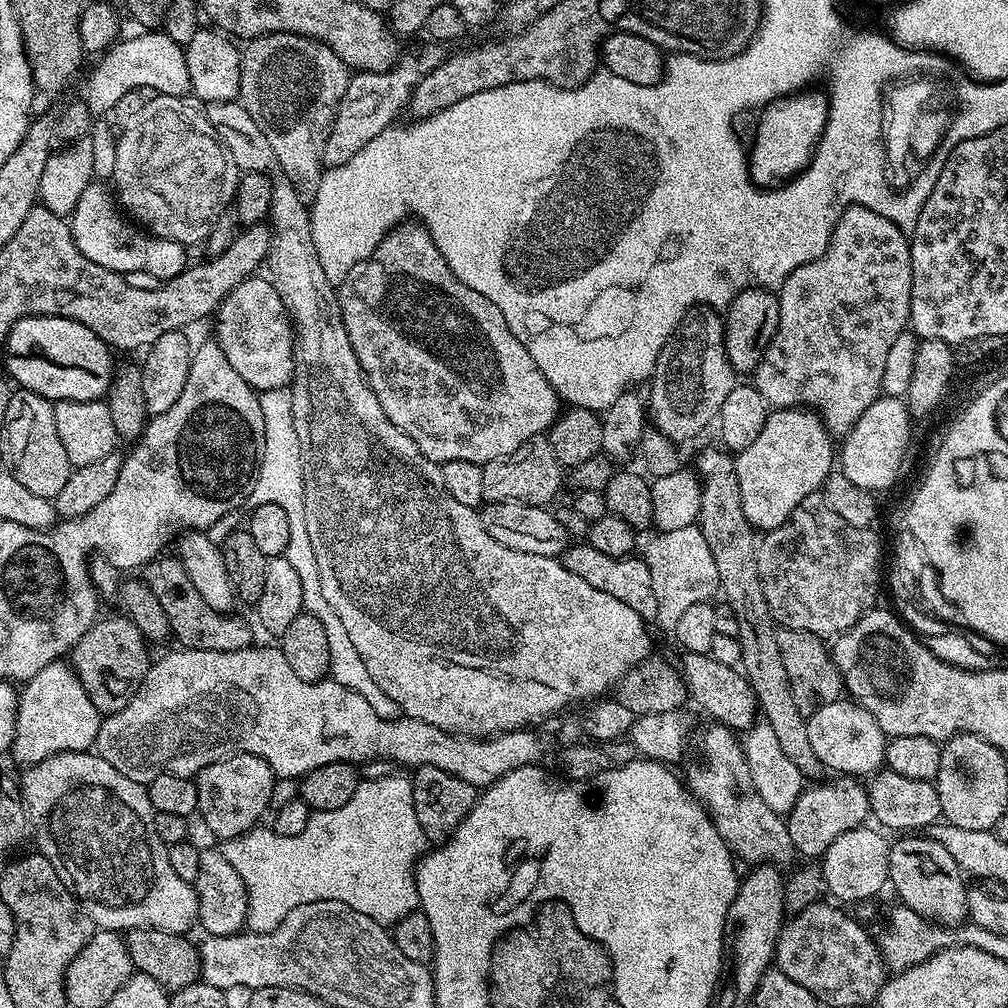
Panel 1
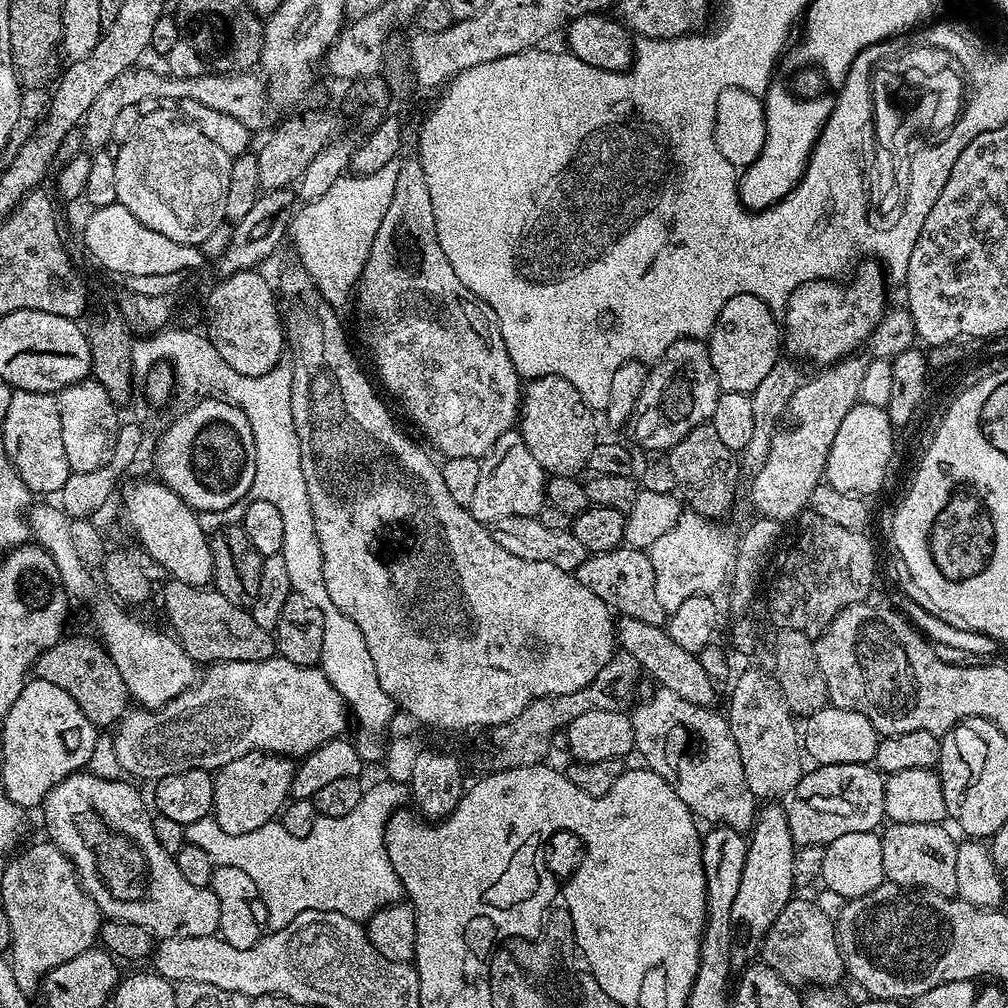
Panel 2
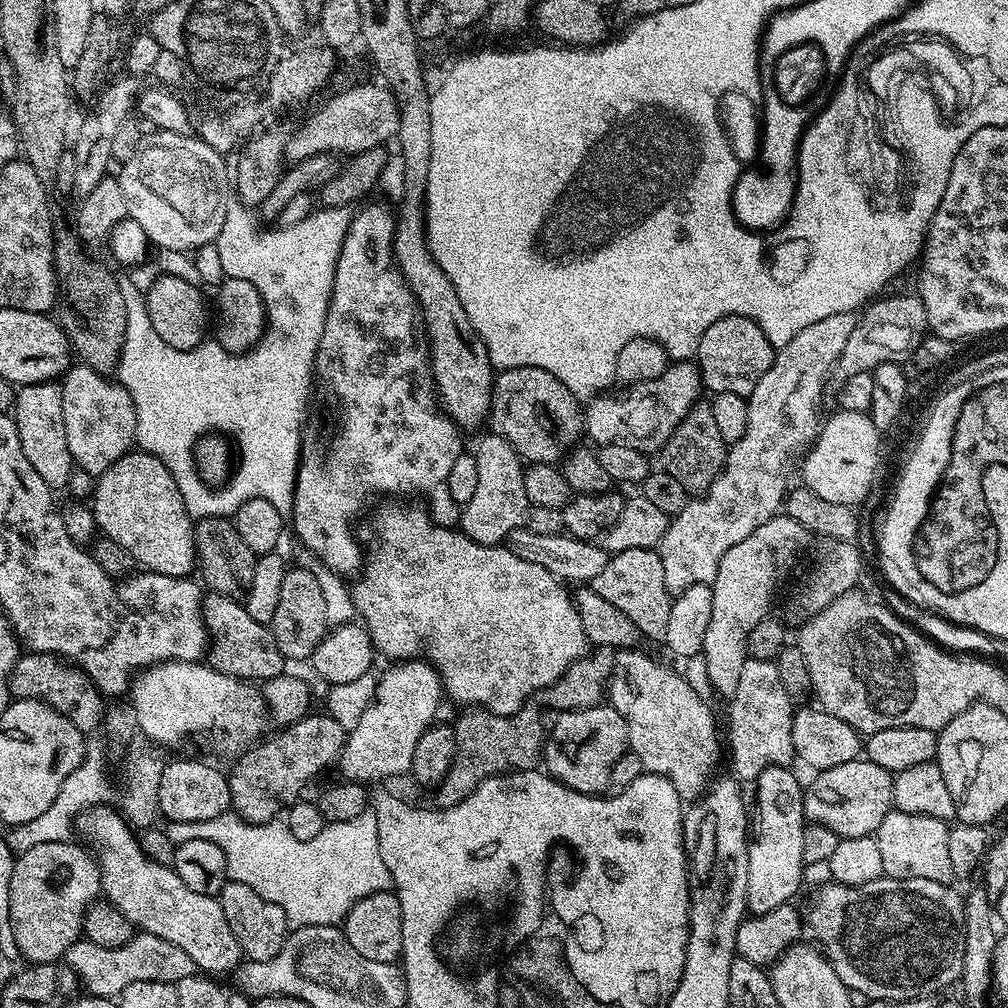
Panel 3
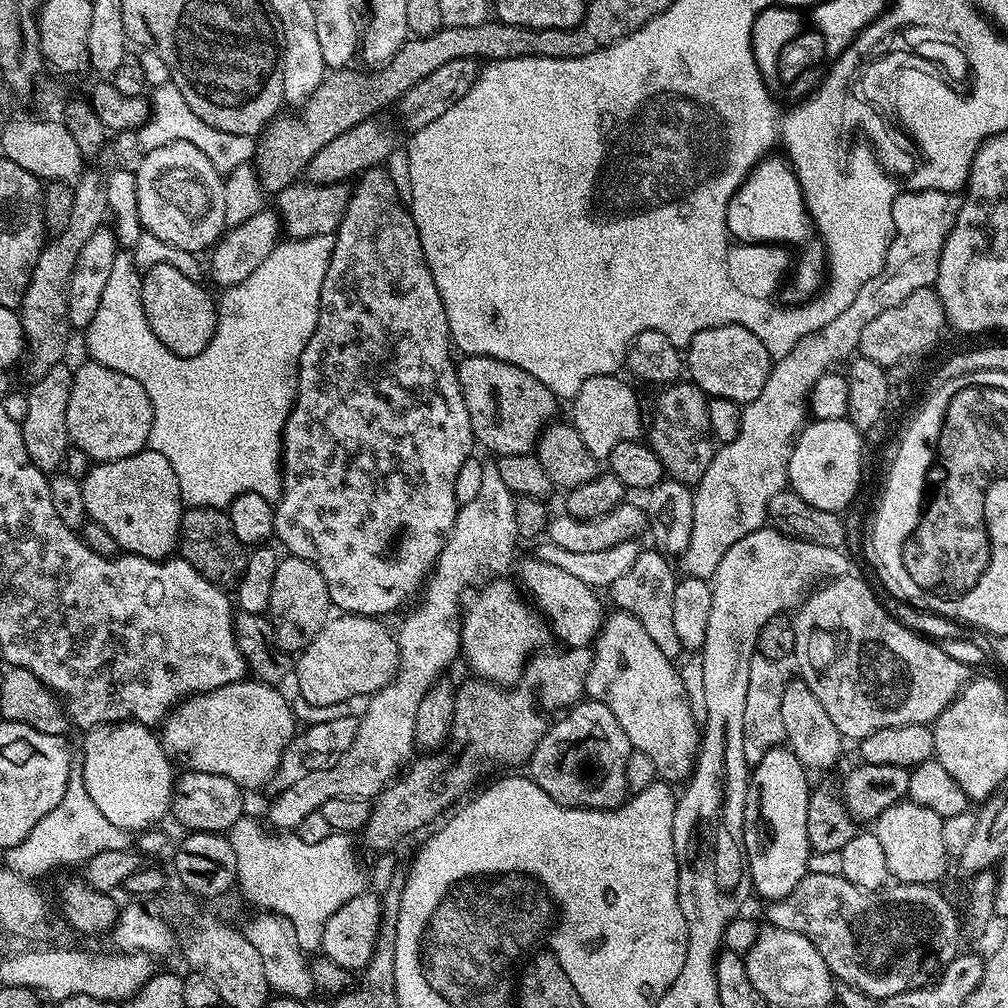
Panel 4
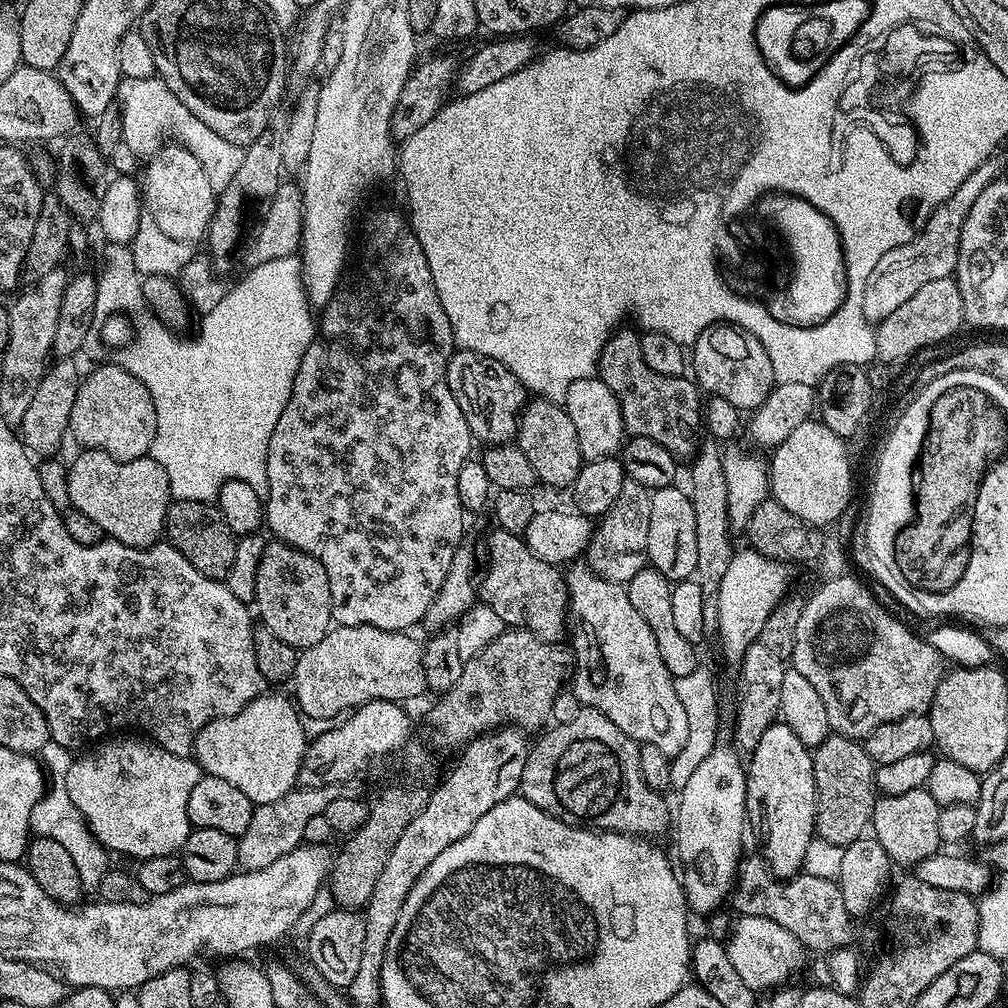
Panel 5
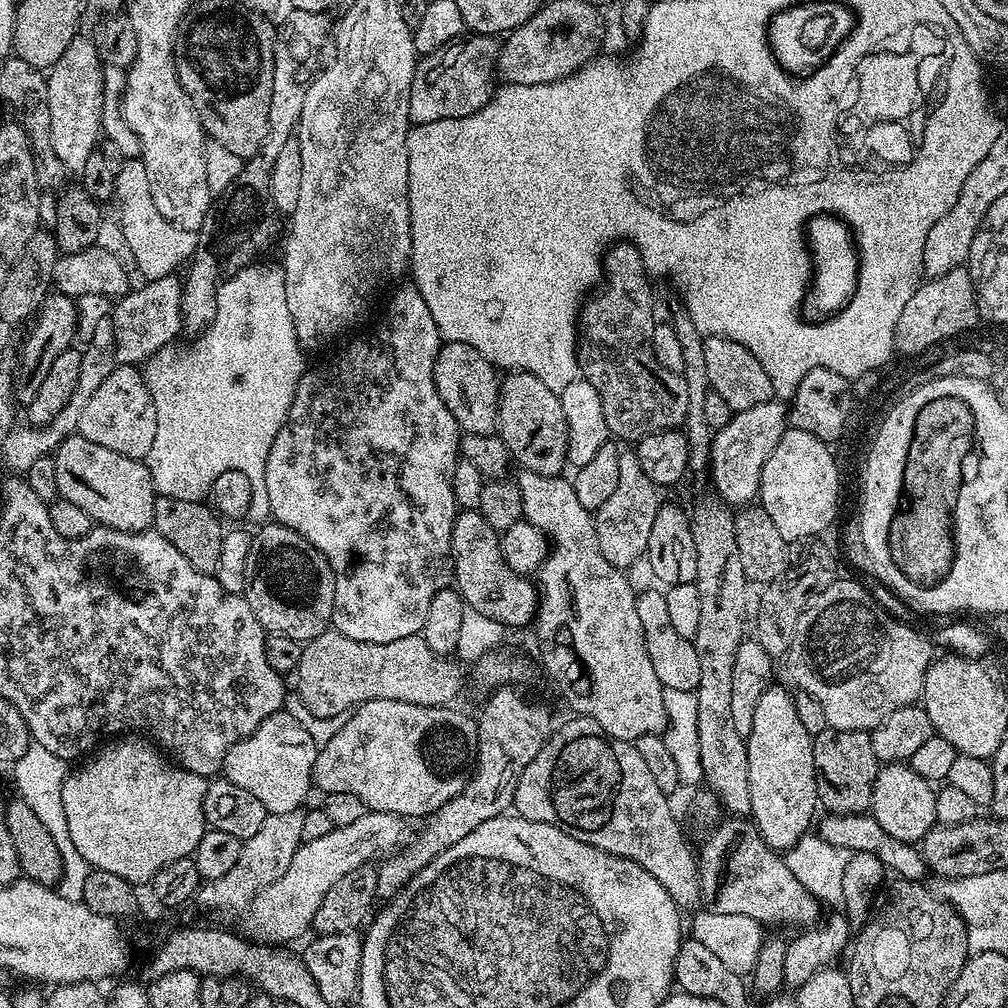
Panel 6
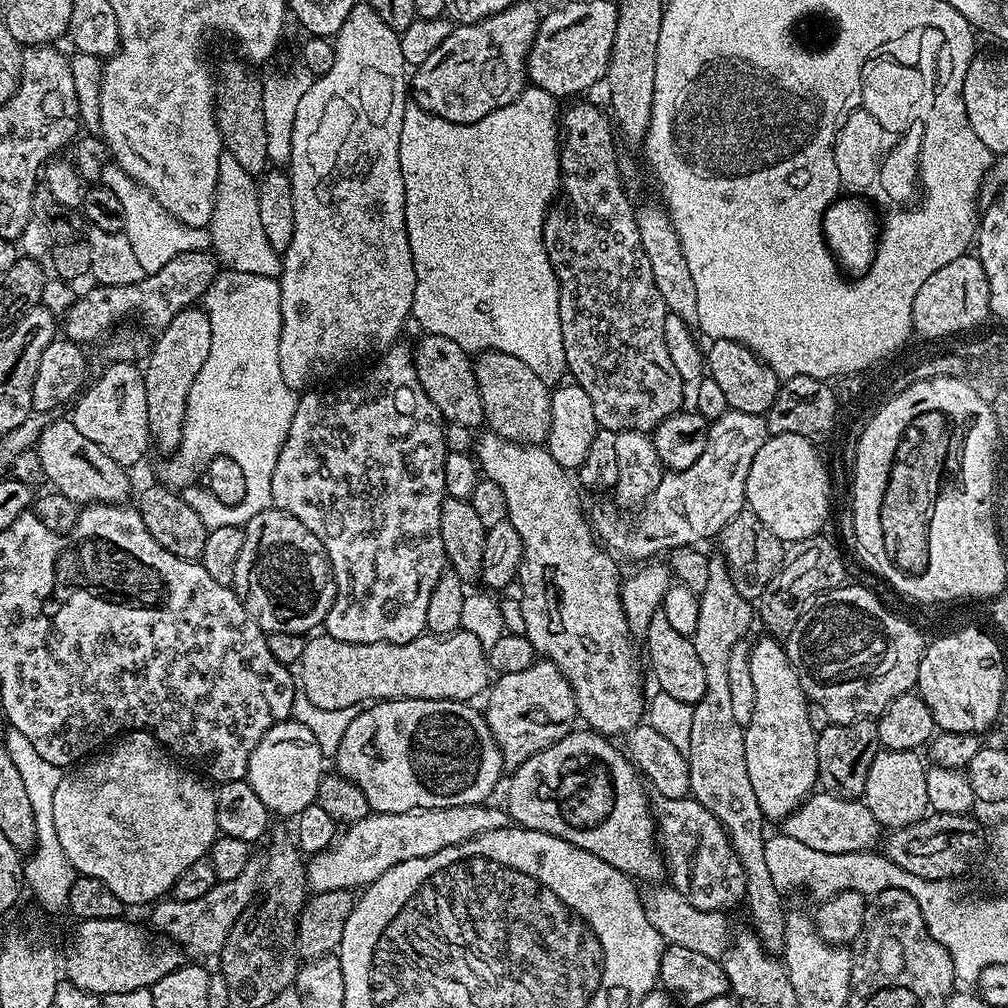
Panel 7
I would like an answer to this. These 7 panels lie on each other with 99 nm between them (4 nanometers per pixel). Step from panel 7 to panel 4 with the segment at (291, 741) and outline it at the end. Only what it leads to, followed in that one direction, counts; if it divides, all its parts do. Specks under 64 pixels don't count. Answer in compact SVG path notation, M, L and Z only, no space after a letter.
M245 678L237 684L227 684L213 692L197 694L177 704L168 713L158 732L160 747L177 765L184 764L180 766L185 769L206 774L222 774L244 790L260 788L279 772L282 754L298 731L296 716L280 691L279 687L264 684L261 680Z

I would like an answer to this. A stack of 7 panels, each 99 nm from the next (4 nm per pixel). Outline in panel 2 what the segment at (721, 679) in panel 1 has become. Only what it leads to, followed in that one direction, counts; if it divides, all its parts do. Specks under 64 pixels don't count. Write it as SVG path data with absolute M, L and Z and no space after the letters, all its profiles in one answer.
M620 616L615 625L619 651L631 654L645 677L653 676L659 687L674 690L674 694L678 694L678 698L686 702L705 706L713 703L711 700L716 696L717 685L706 674L699 655L690 650L682 650L682 646L676 645L668 636L667 627L650 626L650 622L638 622L638 618L629 616Z

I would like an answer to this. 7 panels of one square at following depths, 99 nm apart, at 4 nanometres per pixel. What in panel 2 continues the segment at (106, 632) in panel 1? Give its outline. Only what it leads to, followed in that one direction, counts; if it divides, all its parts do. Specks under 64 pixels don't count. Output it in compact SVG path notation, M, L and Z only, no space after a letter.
M65 635L36 659L34 672L39 679L54 682L54 686L66 690L66 694L78 702L82 714L86 714L86 718L90 718L97 729L111 729L129 711L130 697L126 682L122 680L122 674L118 674L118 666L114 666L108 657L108 649L99 639Z

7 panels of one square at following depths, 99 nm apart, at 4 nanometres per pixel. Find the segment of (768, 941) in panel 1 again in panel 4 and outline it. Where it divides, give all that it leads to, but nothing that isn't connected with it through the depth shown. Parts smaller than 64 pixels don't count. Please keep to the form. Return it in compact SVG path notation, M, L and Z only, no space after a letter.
M787 746L779 748L771 748L766 750L766 754L762 754L762 762L758 762L750 772L750 799L744 807L744 839L748 845L746 848L748 854L748 879L752 882L752 892L760 895L764 902L781 900L786 898L786 894L790 894L790 890L794 890L798 886L798 882L802 882L802 878L808 875L808 857L810 849L808 847L808 839L806 838L806 810L808 809L808 797L810 795L810 783L808 784L809 769L795 757L791 749Z

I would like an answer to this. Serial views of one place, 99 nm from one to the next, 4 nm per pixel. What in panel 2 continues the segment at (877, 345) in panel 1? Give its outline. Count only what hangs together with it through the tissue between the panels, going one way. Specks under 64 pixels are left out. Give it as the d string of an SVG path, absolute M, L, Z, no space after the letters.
M875 259L857 263L855 272L856 277L845 288L835 279L811 280L788 295L788 307L782 313L782 348L789 357L805 356L818 366L827 366L859 353L859 348L871 341L873 330L890 307L889 285L883 267Z

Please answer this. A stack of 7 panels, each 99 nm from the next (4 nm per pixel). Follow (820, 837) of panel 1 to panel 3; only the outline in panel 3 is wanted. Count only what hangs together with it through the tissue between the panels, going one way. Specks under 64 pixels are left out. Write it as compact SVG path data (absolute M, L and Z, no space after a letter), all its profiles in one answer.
M857 758L838 766L830 766L824 771L817 771L813 776L816 777L810 782L807 781L804 790L805 821L826 826L830 830L834 830L834 834L838 834L841 838L862 838L873 835L882 822L882 818L886 818L886 814L893 811L893 773L882 770L882 766L878 766L866 758Z

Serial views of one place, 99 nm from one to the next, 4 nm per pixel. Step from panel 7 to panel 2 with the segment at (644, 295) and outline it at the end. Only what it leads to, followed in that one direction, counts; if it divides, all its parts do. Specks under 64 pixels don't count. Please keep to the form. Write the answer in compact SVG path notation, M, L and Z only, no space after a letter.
M712 423L690 430L690 434L682 438L682 442L667 449L666 463L669 470L674 472L674 482L683 503L697 516L705 516L716 522L721 519L719 516L724 516L731 510L732 503L736 500L736 487L740 484L742 464L737 453L719 440Z

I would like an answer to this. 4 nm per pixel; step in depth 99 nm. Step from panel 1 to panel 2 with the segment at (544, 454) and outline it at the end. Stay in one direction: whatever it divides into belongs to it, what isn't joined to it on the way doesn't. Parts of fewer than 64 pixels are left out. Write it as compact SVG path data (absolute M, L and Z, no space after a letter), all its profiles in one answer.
M518 430L502 434L498 442L480 460L478 486L474 493L474 502L467 504L467 509L478 522L491 525L493 520L510 516L539 517L544 509L546 473L538 466L538 458L530 454L530 446Z

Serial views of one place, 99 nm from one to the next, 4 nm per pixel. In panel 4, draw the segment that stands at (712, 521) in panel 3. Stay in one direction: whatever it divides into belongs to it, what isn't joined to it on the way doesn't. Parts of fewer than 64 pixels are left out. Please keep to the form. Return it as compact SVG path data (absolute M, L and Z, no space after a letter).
M905 190L897 196L892 203L892 222L894 235L888 253L884 259L882 270L858 290L854 302L834 318L826 327L818 332L812 332L802 339L780 359L772 365L772 372L766 378L766 386L762 386L762 394L754 398L750 403L743 405L742 430L738 430L738 438L729 444L721 444L716 449L714 458L710 462L710 470L695 485L693 498L694 518L693 529L690 533L689 545L678 556L678 564L684 576L693 576L711 581L712 575L718 570L718 562L722 562L722 554L738 542L738 538L746 538L746 534L754 534L754 530L765 527L768 520L768 507L770 498L774 494L785 491L789 487L788 463L792 447L796 445L796 438L800 435L801 428L806 423L806 397L811 393L812 387L828 372L837 367L839 360L847 361L859 349L860 328L867 324L877 312L890 310L890 306L898 306L900 302L906 302L914 290L922 290L935 285L938 278L938 262L942 258L942 246L946 246L946 238L958 218L961 197L954 192L938 192L925 190L913 192Z

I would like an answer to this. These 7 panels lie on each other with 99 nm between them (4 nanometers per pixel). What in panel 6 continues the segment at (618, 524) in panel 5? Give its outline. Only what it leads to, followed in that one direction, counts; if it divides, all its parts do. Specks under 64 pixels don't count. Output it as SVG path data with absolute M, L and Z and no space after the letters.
M628 450L621 451L618 462L618 487L614 489L612 497L594 513L598 546L606 562L618 569L628 570L636 559L640 560L645 555L655 515L662 505L659 494L661 495L658 486L650 482L650 478L646 478L643 473L642 466L638 466L635 454Z

